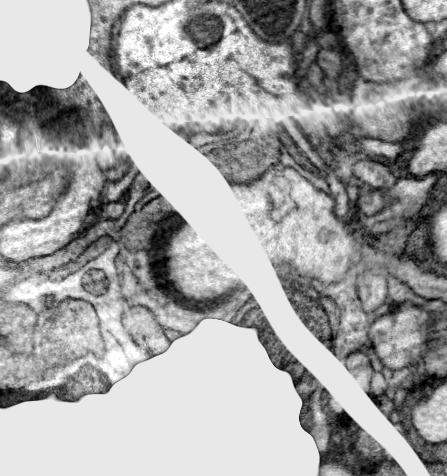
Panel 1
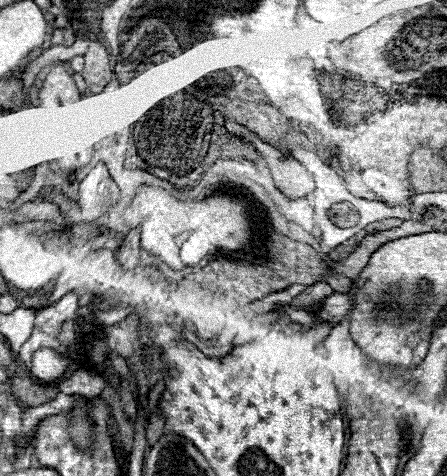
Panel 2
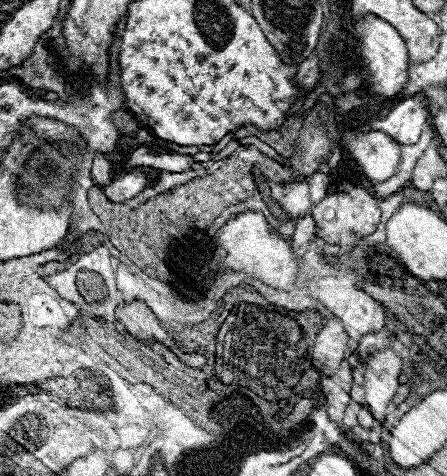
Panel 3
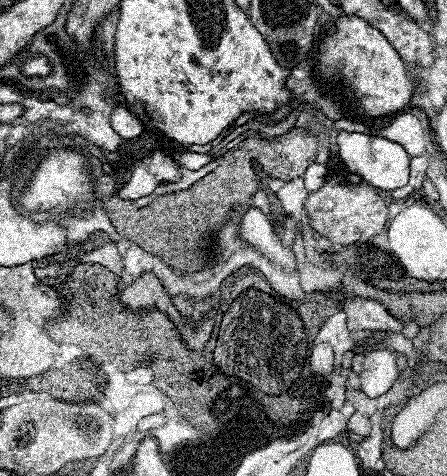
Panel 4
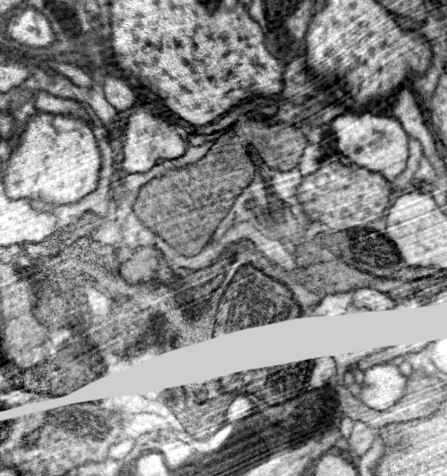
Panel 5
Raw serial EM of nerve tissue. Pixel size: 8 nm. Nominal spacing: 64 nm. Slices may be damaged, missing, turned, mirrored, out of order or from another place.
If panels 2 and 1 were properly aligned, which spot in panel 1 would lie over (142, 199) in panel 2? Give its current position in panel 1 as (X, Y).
(326, 261)

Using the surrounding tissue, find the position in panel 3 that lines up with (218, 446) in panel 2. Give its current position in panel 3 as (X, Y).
(252, 50)

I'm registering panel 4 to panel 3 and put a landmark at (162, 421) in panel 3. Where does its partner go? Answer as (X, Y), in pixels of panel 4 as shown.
(152, 412)

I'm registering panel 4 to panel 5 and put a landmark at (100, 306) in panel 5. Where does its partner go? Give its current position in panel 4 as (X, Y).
(103, 324)

